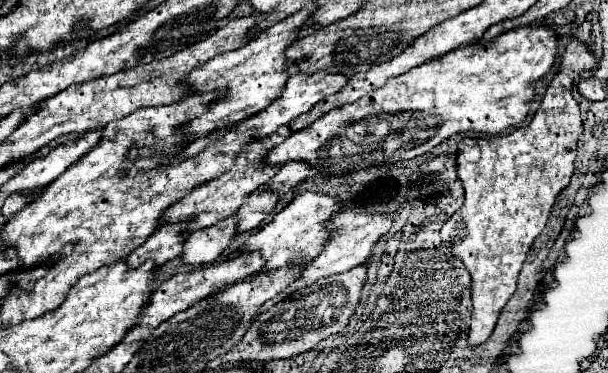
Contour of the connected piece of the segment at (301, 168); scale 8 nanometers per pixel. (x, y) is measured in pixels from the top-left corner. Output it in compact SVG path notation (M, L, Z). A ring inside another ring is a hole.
M292 160L292 162L286 162L280 172L268 182L270 190L278 196L284 196L288 190L292 190L298 182L306 180L310 176L310 164L304 162L304 160Z

